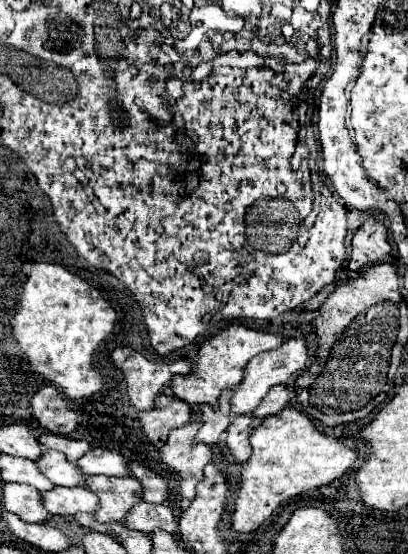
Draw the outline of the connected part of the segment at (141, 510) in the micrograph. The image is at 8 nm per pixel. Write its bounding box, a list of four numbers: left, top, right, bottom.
[124,503,178,533]

